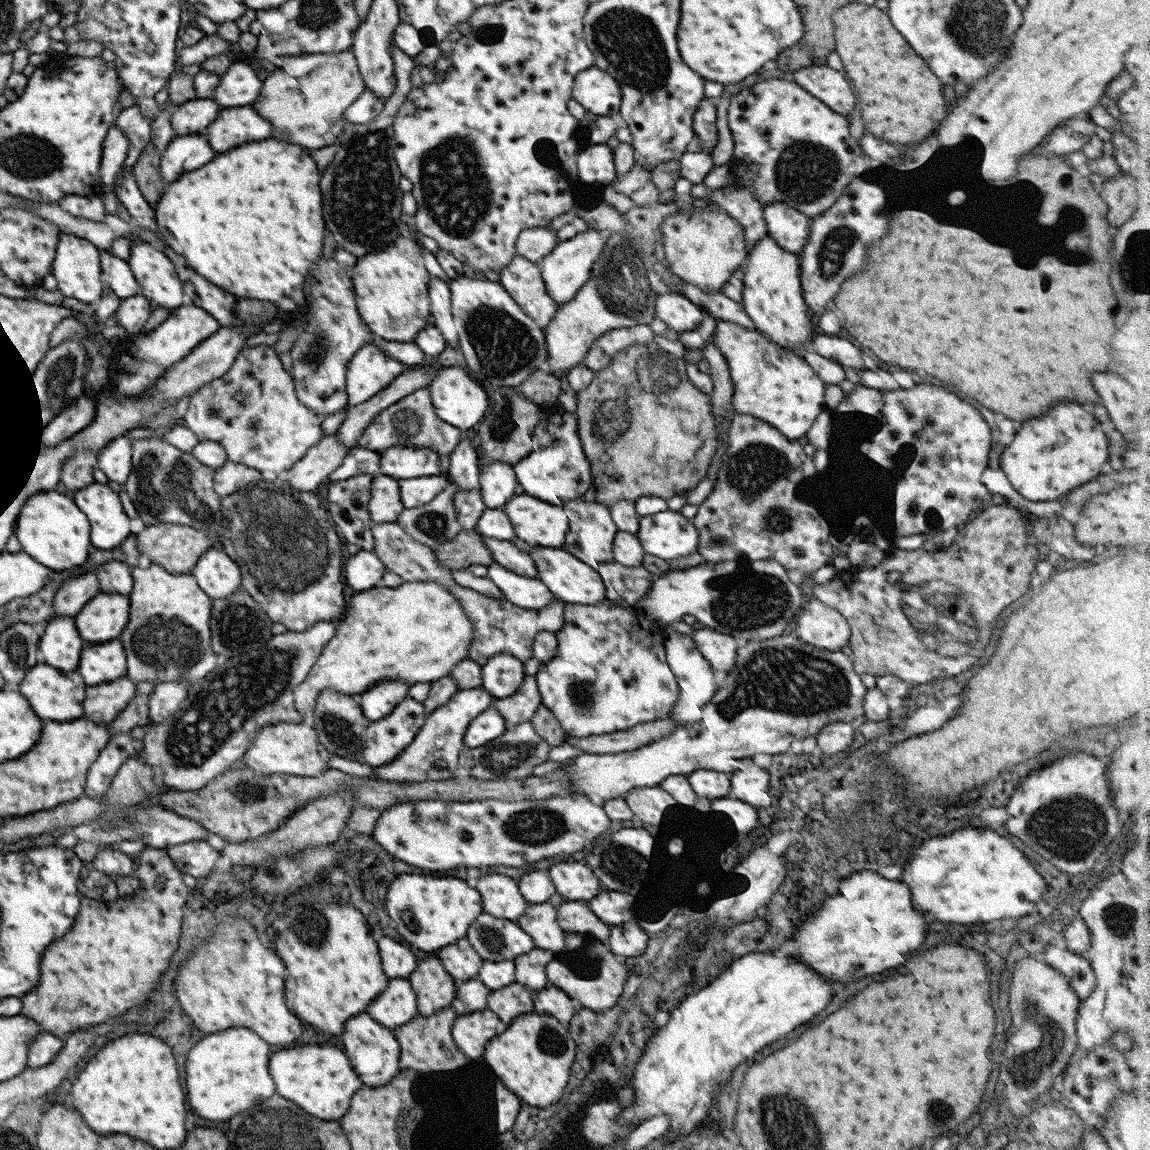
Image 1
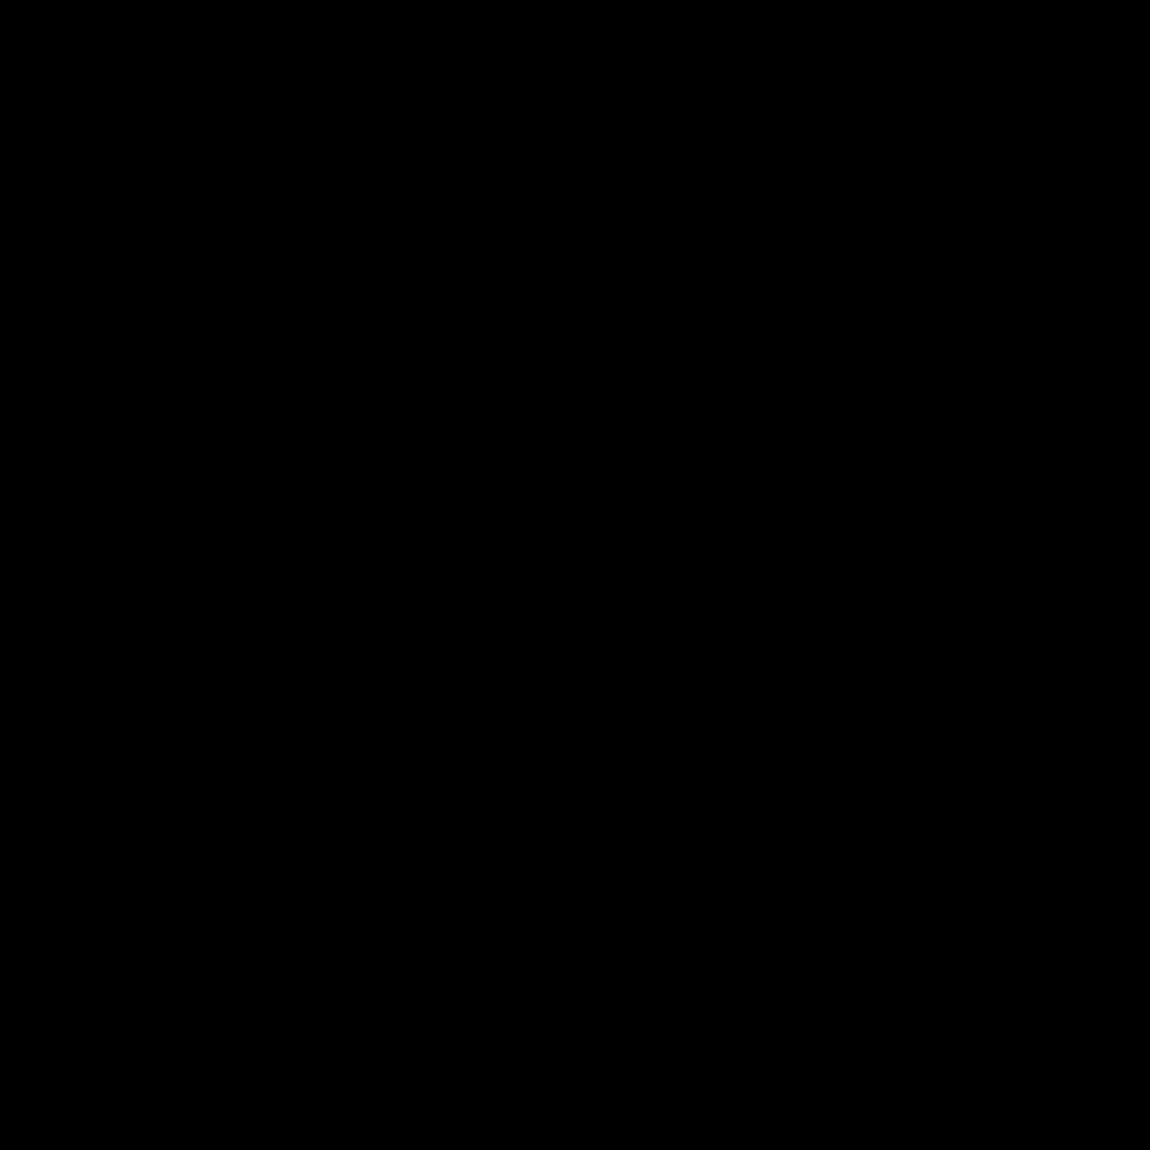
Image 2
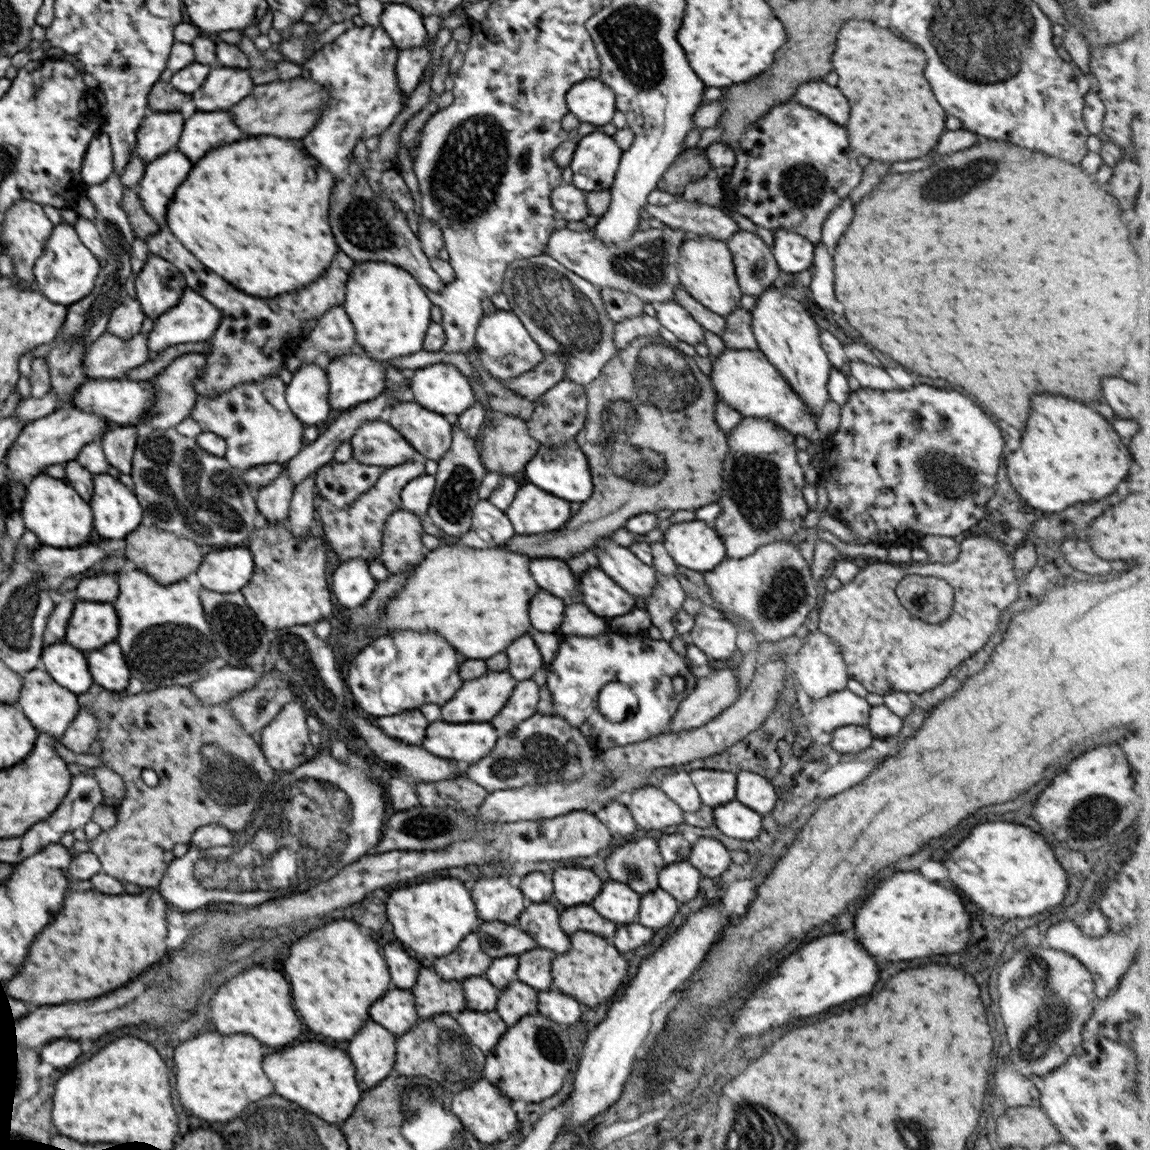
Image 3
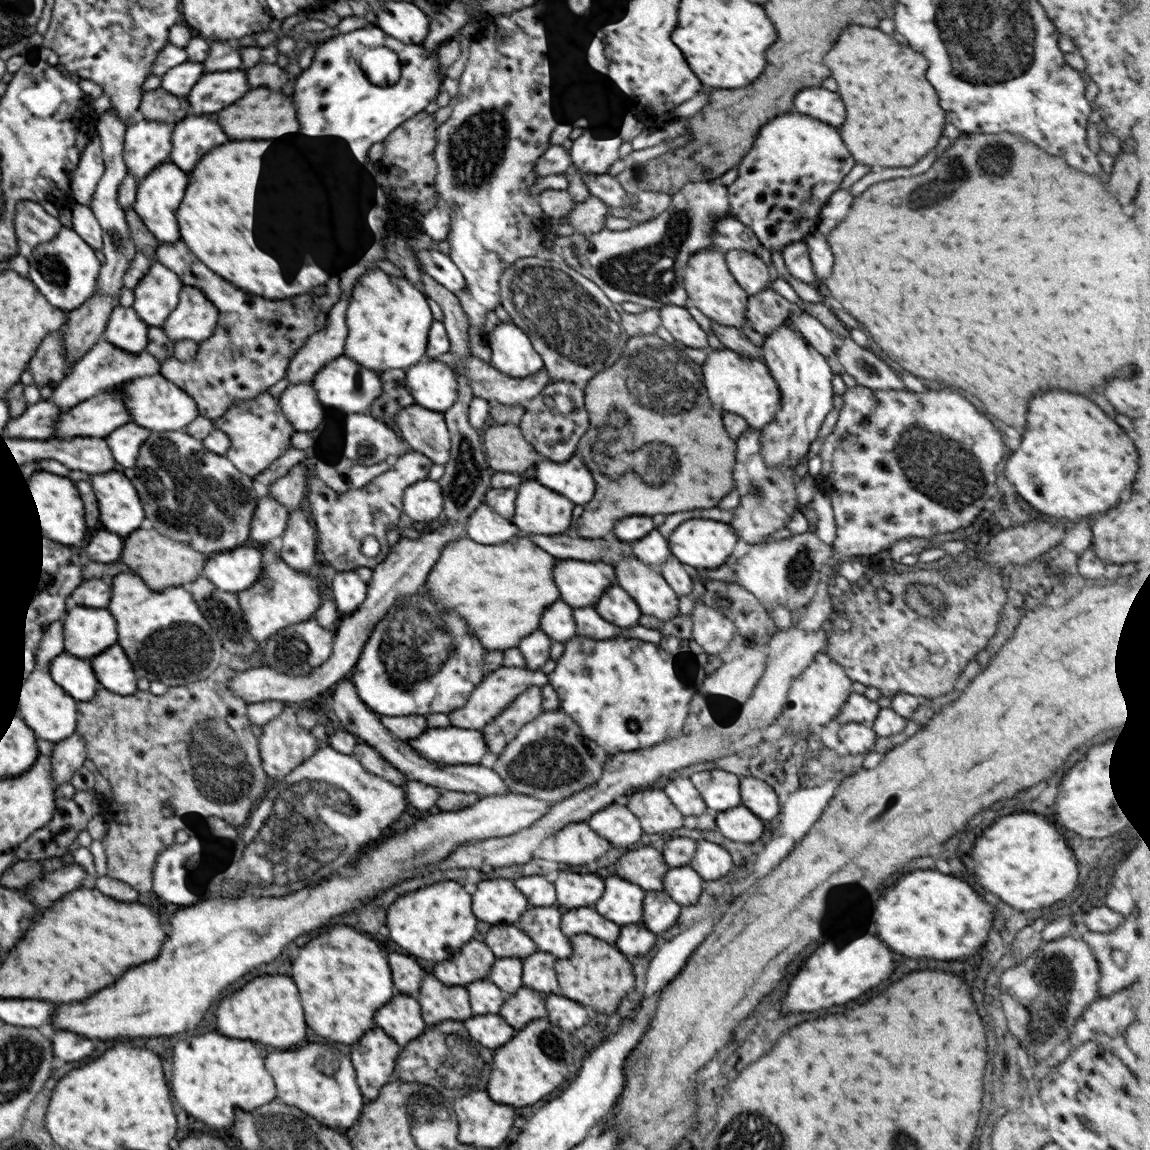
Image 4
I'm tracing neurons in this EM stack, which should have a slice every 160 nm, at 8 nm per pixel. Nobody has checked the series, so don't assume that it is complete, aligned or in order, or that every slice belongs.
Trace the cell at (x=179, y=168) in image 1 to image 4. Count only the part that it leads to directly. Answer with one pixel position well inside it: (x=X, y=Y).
(x=159, y=195)

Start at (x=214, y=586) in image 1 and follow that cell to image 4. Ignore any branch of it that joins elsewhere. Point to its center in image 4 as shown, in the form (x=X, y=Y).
(x=235, y=571)

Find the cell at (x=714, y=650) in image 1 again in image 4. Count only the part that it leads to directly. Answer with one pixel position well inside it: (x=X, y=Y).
(x=713, y=631)

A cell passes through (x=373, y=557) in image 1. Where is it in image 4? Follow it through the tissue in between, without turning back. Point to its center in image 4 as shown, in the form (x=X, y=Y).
(x=349, y=592)

